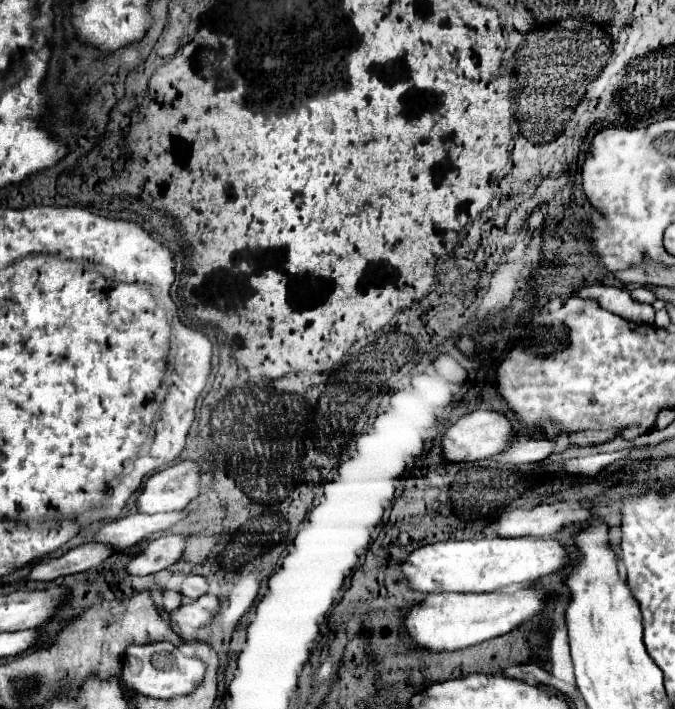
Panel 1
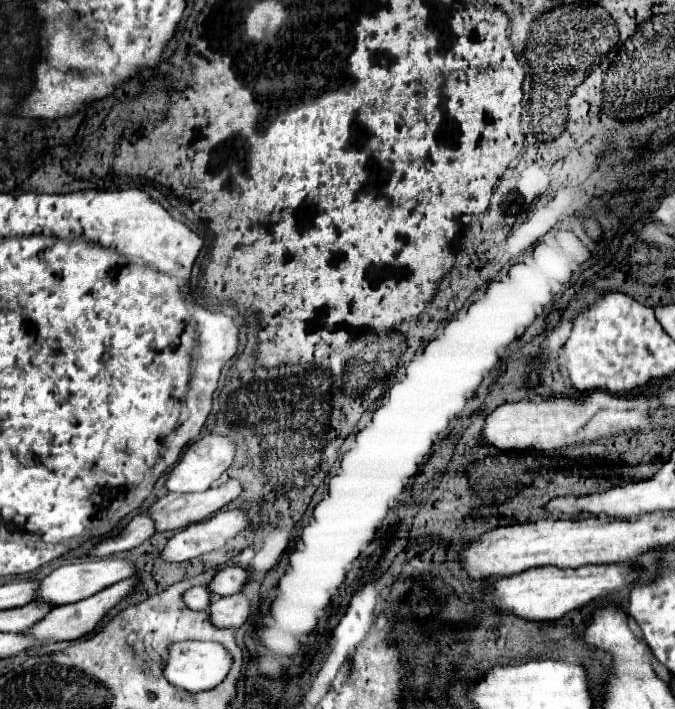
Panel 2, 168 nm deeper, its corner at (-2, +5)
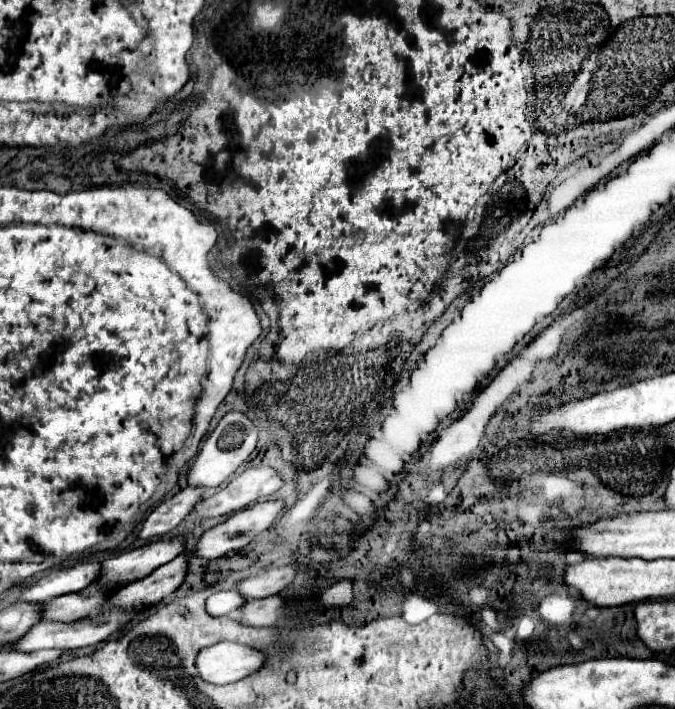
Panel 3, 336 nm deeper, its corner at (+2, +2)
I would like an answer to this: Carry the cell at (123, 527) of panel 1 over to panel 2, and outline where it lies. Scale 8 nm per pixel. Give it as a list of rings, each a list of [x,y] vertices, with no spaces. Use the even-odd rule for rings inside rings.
[[[230,479],[228,483],[214,489],[210,487],[204,493],[168,493],[150,507],[156,531],[184,529],[192,523],[200,523],[238,499],[242,491],[242,483],[238,479]]]

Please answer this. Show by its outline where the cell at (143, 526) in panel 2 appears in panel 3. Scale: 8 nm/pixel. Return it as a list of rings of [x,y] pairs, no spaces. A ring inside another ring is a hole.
[[[186,486],[176,496],[168,498],[168,500],[162,500],[150,512],[150,516],[142,522],[138,538],[152,540],[152,538],[164,536],[170,530],[174,530],[190,514],[192,502],[196,502],[196,498],[200,498],[202,492],[204,492],[204,488],[190,488],[190,486]]]

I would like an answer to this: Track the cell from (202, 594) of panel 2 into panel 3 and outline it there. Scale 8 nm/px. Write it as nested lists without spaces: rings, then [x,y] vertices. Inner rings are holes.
[[[224,590],[224,592],[216,592],[206,600],[206,612],[210,616],[226,616],[232,614],[238,606],[242,606],[246,602],[246,598],[242,598],[240,594],[236,594],[234,590]]]

